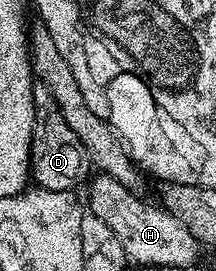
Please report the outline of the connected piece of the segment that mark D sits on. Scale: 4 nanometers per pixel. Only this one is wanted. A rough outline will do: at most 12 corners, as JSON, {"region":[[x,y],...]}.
{"region":[[33,82],[31,182],[72,191],[86,149],[50,89]]}

